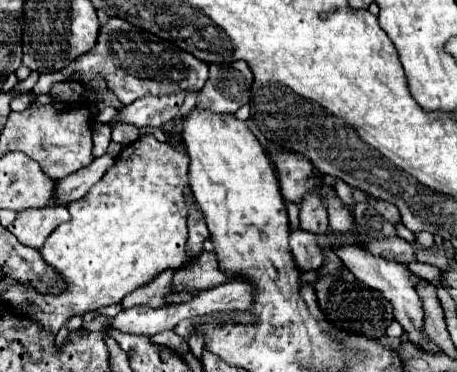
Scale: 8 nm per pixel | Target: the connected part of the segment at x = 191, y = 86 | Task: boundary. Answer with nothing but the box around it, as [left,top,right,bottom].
[32,16,208,106]

